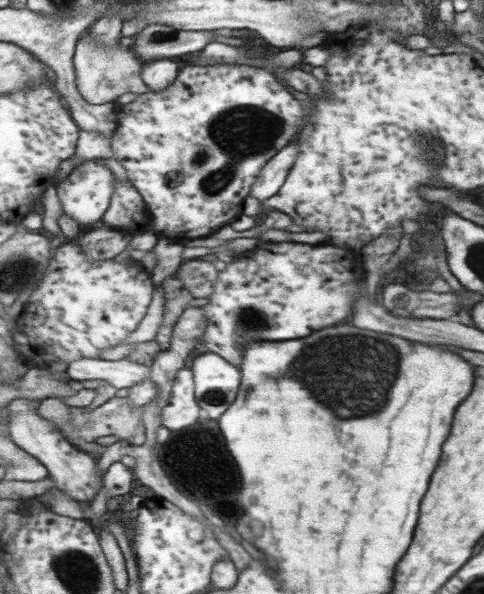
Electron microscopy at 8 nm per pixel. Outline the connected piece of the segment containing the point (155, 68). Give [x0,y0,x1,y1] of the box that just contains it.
[142,58,184,92]

